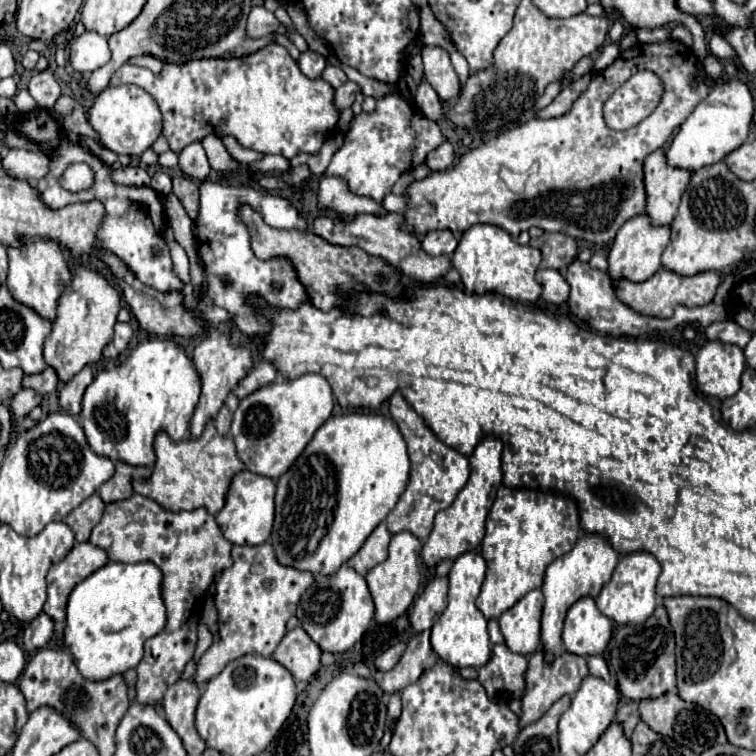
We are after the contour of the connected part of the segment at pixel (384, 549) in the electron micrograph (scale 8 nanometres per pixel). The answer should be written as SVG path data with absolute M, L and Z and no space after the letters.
M380 522L376 530L370 534L370 538L364 542L364 546L348 560L348 566L354 568L360 576L366 576L368 570L378 566L388 558L388 544L392 540L392 534L386 528L386 522Z

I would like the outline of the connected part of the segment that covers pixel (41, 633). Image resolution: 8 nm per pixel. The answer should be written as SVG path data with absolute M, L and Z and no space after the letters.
M40 612L30 624L28 628L24 630L24 650L32 652L32 650L40 650L48 644L50 636L52 636L52 630L54 630L54 620L48 618L48 614Z

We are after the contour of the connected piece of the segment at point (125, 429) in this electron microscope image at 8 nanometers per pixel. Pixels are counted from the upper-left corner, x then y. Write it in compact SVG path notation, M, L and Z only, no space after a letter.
M154 338L138 344L132 350L132 354L122 360L120 366L106 368L100 374L96 374L96 378L84 392L82 412L78 414L78 422L80 426L84 426L88 444L96 454L112 458L112 462L128 462L130 466L154 466L156 458L152 442L156 434L166 432L172 438L172 442L180 442L188 432L190 418L198 404L198 396L200 396L200 380L192 366L192 360L172 340Z

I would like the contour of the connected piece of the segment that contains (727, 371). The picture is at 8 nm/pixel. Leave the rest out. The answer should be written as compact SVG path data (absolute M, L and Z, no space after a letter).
M708 342L696 356L696 384L706 396L726 400L740 388L744 370L742 348L734 344Z

